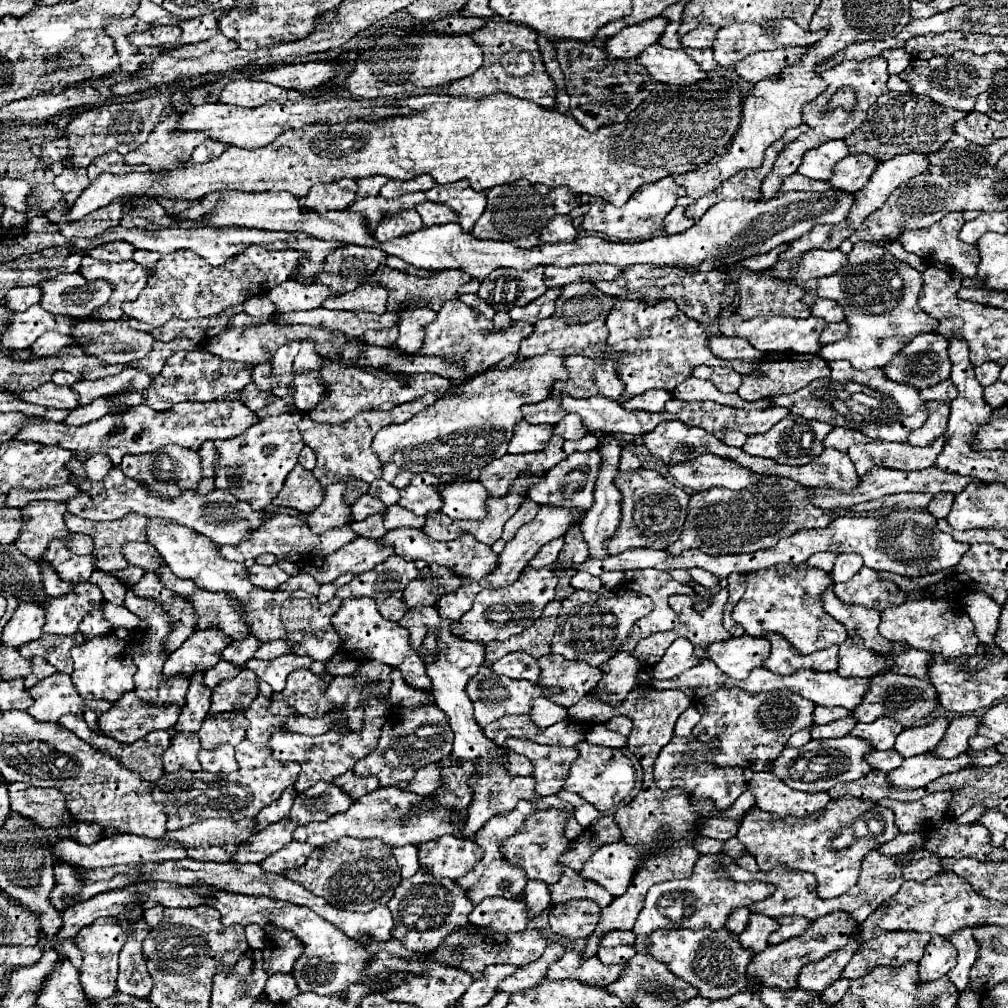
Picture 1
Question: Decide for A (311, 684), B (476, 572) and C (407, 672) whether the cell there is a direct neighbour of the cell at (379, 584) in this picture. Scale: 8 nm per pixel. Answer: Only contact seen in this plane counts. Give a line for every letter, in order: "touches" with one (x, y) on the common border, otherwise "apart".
A: apart
B: touches (403, 557)
C: touches (375, 604)

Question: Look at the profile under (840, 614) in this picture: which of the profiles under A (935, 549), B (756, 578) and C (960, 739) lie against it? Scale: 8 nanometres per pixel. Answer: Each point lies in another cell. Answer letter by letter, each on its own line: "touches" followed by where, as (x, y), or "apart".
A: apart
B: touches (830, 614)
C: apart

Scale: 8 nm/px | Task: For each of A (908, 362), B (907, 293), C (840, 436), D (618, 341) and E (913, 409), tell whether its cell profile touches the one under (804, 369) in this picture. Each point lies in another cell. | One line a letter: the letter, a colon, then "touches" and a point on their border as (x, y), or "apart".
A: apart
B: touches (823, 357)
C: apart
D: touches (754, 373)
E: touches (807, 384)

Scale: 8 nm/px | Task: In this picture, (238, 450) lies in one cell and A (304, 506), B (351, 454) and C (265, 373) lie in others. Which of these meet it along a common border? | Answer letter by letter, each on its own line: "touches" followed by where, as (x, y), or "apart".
A: touches (284, 482)
B: touches (300, 432)
C: touches (272, 375)

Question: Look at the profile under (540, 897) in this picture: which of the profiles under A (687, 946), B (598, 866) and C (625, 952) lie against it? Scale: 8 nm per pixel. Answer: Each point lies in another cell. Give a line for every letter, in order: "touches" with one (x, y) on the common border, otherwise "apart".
A: apart
B: apart
C: apart

